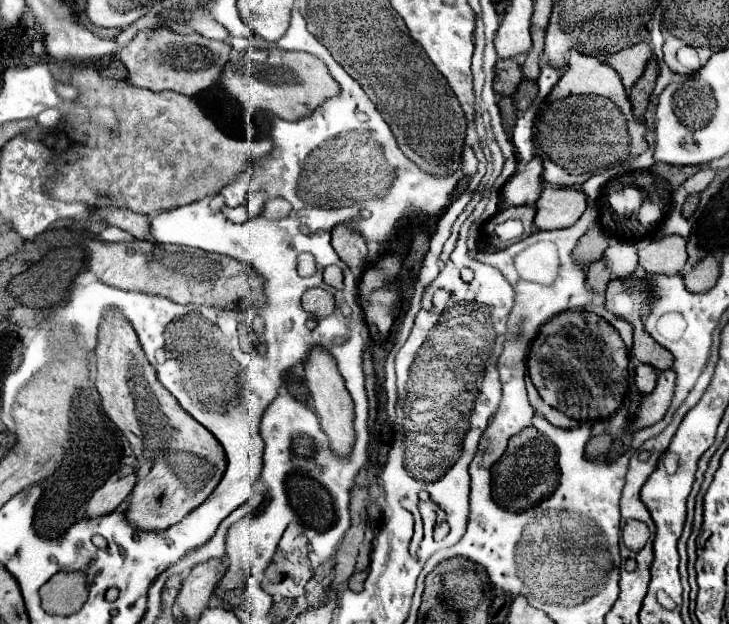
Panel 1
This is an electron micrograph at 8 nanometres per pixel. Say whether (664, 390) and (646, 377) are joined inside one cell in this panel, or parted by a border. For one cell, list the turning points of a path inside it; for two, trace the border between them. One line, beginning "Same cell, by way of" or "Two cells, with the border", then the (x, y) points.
Two cells, with the border (644, 396), (650, 394), (655, 389), (659, 377), (659, 372)

